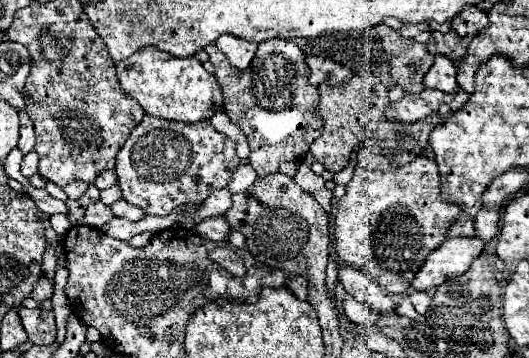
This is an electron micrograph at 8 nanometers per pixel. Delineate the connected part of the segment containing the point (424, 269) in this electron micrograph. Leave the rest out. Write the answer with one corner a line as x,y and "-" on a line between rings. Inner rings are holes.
455,238
443,242
427,256
423,266
417,270
409,290
429,292
443,284
447,278
461,276
469,270
471,260
477,258
483,248
485,246
481,242
475,242
475,238

